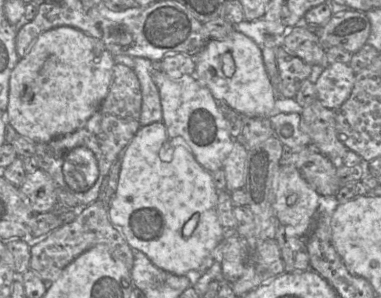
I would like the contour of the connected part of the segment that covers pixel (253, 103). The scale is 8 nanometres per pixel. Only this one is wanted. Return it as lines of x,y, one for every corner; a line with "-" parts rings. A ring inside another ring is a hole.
234,29
224,39
210,39
194,59
194,75
210,90
216,100
224,100
241,116
269,118
277,113
277,98
265,69
262,49
243,33
-
225,53
230,53
234,60
235,72
231,77
226,77
223,73
222,56

